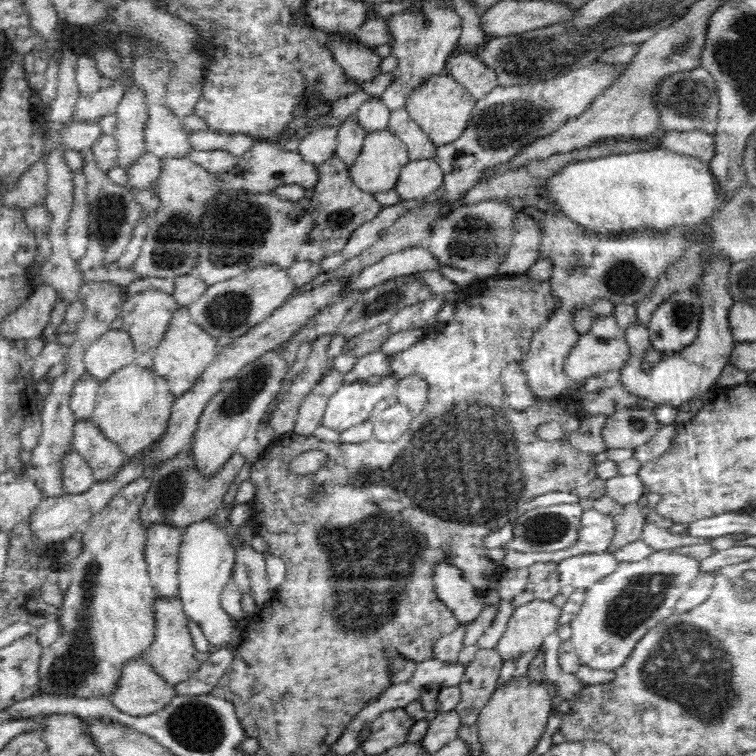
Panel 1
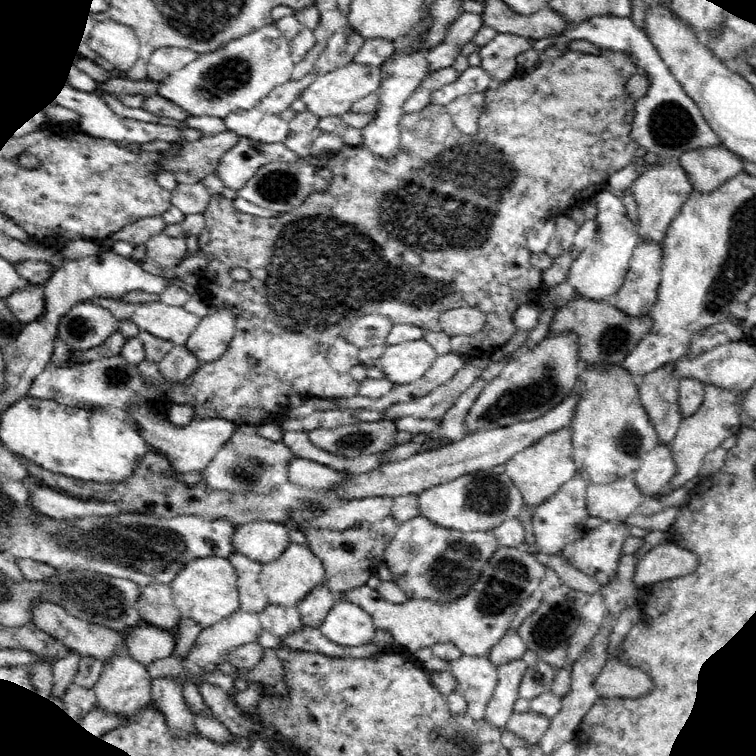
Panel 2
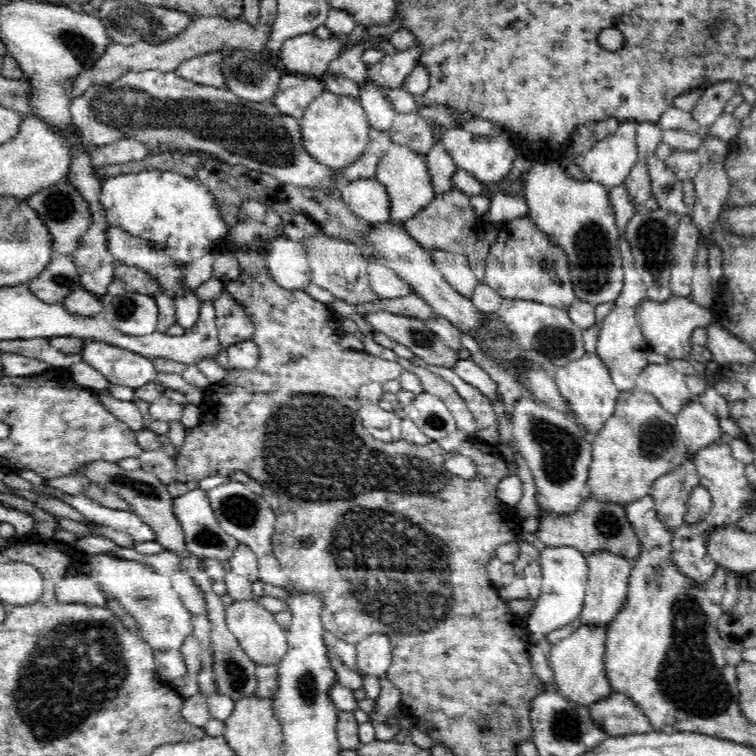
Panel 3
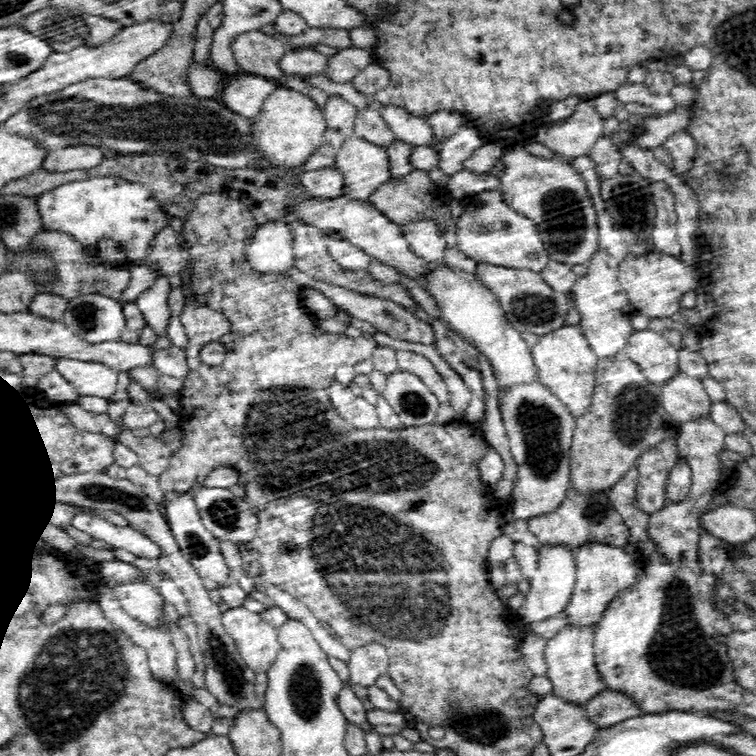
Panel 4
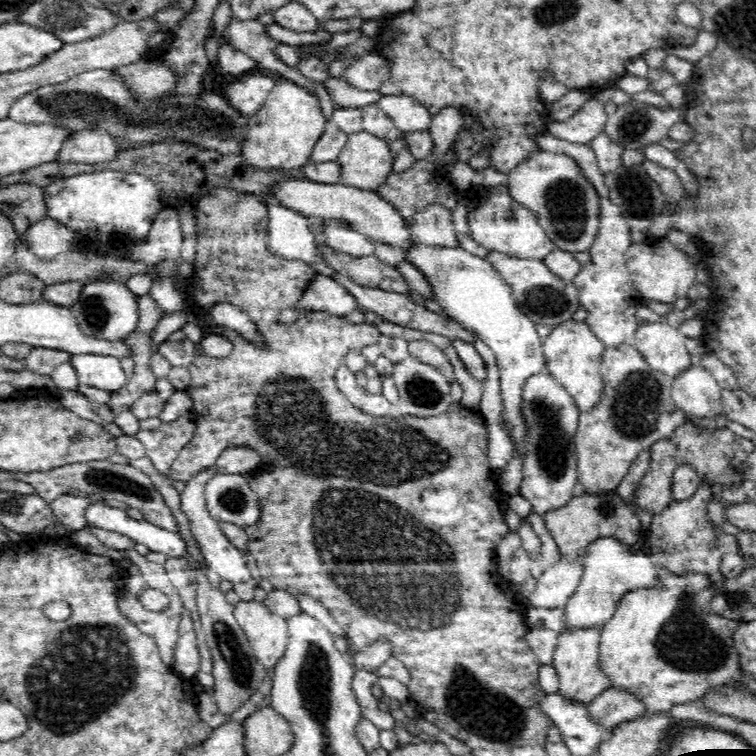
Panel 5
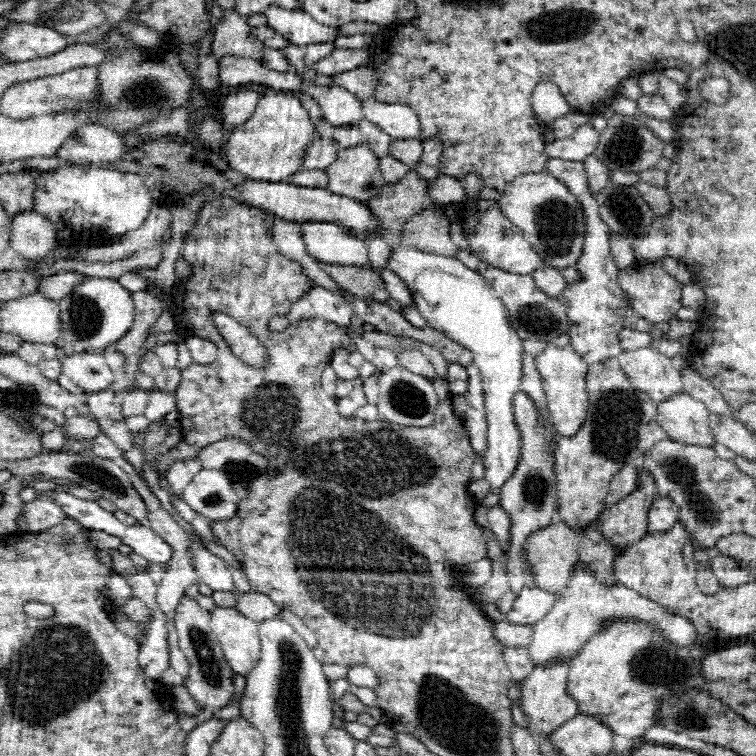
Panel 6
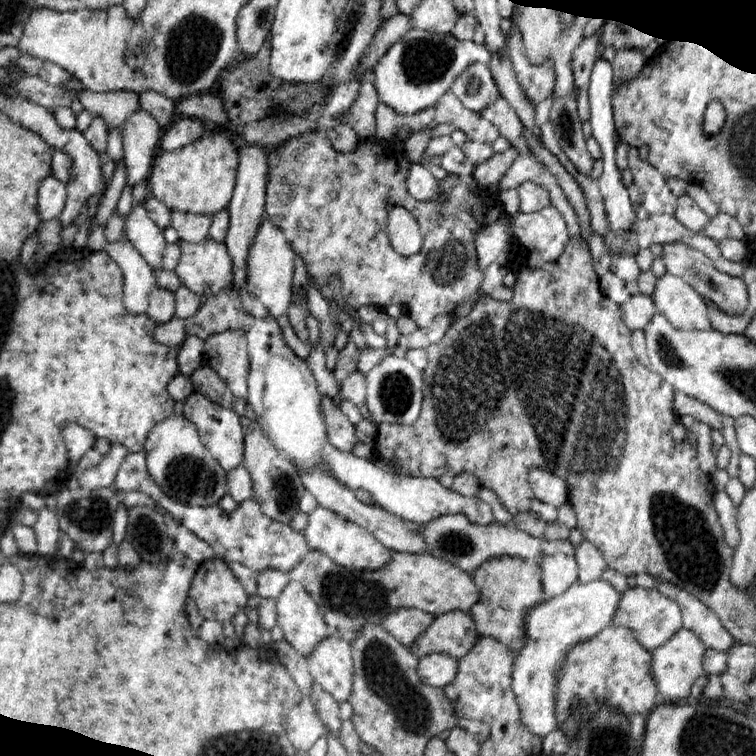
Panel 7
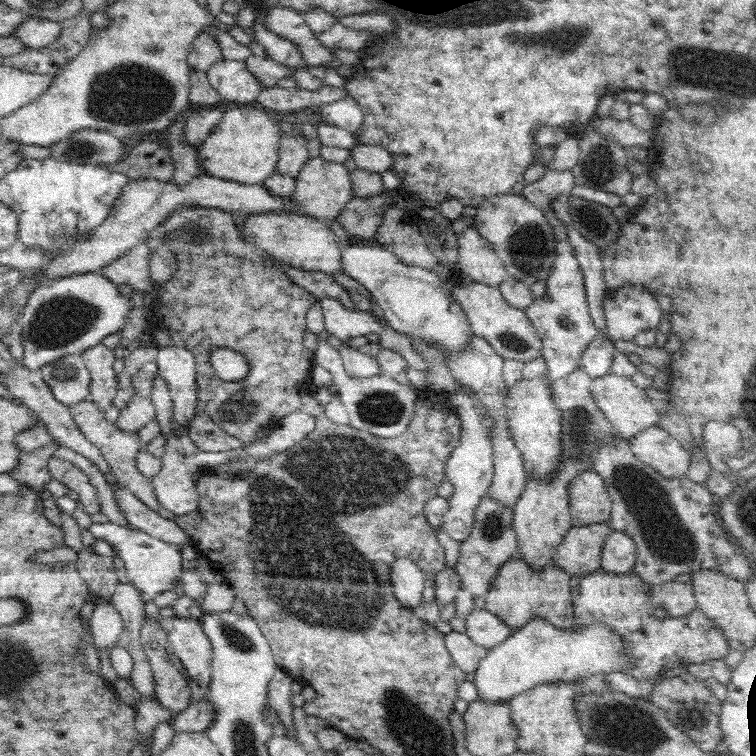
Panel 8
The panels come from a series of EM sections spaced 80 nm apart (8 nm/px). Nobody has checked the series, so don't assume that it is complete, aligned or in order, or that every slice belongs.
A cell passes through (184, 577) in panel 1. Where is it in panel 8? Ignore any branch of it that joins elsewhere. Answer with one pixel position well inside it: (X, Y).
(485, 629)

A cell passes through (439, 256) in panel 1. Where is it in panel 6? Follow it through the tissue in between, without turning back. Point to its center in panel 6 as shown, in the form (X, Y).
(362, 283)

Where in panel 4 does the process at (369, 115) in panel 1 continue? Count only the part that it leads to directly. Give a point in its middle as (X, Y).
(370, 124)

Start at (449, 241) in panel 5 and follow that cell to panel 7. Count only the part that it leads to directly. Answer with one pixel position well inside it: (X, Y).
(225, 352)

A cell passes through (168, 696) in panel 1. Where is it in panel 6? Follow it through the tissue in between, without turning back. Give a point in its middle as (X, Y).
(581, 741)

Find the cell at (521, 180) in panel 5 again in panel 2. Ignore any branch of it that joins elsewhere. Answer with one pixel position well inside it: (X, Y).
(476, 622)

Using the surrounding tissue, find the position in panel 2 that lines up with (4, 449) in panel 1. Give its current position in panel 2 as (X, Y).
(747, 455)

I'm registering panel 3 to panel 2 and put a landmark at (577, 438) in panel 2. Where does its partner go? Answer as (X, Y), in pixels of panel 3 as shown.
(610, 420)

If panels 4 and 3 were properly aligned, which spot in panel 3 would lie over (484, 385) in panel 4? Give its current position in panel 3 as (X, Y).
(505, 408)

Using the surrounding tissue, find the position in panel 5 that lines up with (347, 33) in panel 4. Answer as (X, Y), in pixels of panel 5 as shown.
(353, 24)

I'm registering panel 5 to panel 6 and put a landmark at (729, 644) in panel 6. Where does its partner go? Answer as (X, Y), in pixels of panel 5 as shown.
(754, 619)

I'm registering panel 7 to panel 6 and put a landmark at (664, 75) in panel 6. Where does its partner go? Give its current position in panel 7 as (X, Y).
(10, 534)

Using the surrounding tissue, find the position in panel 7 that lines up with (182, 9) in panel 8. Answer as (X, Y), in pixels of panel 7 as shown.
(92, 67)

